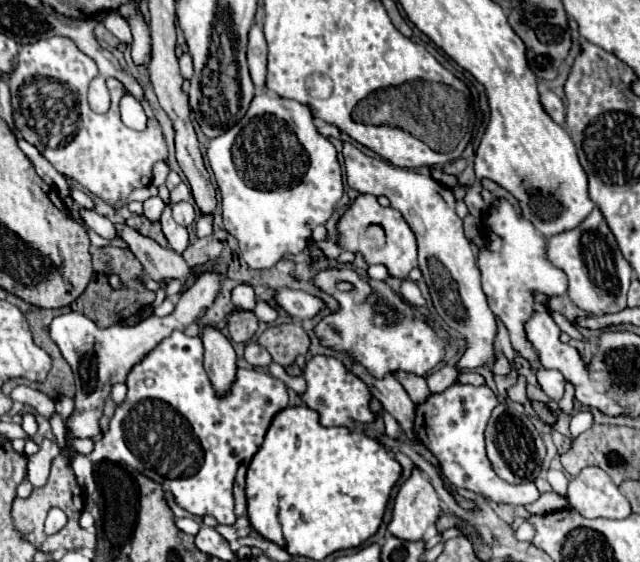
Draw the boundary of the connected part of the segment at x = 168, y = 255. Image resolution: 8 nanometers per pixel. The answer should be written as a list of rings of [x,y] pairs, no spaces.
[[[125,223],[115,225],[117,235],[127,241],[133,255],[143,265],[143,273],[157,283],[169,283],[171,279],[183,279],[189,275],[185,259],[169,247],[161,247],[155,239],[141,235]]]

